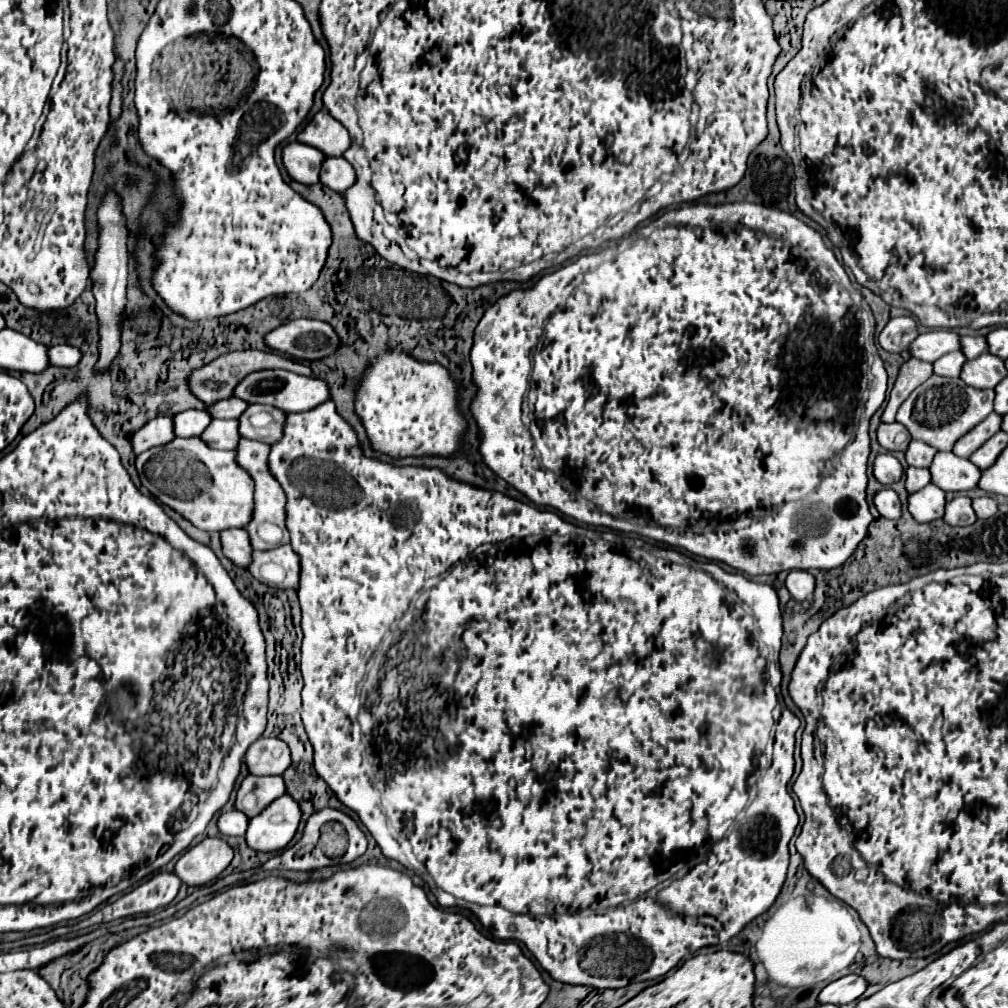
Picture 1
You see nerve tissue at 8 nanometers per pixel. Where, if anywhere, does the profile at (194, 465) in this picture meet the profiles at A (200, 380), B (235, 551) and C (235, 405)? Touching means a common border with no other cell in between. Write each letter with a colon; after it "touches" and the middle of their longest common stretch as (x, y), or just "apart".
A: apart
B: touches (232, 527)
C: apart

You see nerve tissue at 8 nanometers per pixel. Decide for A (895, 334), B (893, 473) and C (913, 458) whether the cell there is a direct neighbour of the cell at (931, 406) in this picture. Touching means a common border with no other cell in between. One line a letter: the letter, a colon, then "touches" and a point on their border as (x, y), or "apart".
A: apart
B: apart
C: touches (926, 443)

